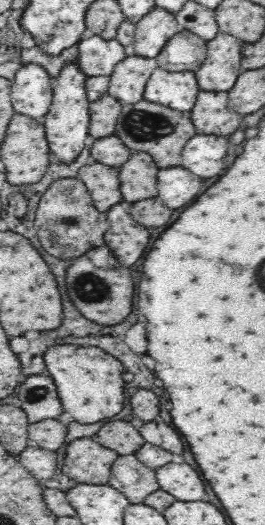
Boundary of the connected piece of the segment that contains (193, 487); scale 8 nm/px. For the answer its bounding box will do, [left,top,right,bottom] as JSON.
[155,463,205,501]

